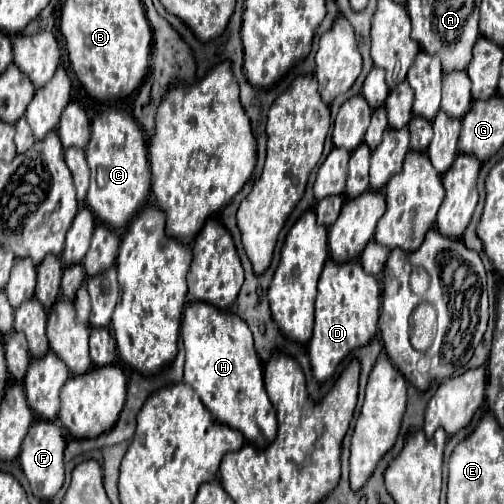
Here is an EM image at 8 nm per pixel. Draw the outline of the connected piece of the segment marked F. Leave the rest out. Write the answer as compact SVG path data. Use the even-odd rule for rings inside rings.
M38 420L30 426L30 432L28 432L22 452L20 452L20 462L22 462L24 474L30 482L30 490L36 498L52 500L58 494L58 490L62 488L62 484L64 484L64 448L66 448L66 440L64 440L58 424Z

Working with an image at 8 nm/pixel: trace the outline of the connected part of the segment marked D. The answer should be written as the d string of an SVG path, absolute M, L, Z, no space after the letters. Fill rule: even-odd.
M326 262L322 276L318 280L316 296L316 320L314 336L308 342L308 356L314 380L324 384L330 380L338 364L356 348L362 348L374 340L378 334L378 310L380 310L380 286L378 280L364 272L360 262L334 264Z

